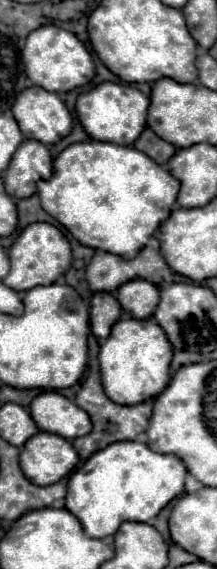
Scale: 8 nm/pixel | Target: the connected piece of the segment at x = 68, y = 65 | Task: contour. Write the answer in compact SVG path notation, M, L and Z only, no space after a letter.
M54 24L40 26L30 32L26 38L26 46L22 50L22 62L26 68L26 76L40 88L52 92L70 92L78 86L86 86L94 78L94 62L86 46L68 30L62 30Z

